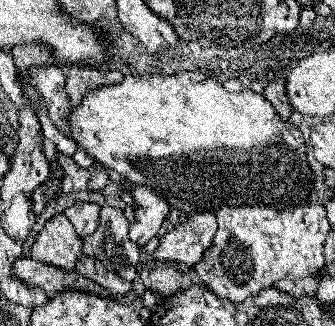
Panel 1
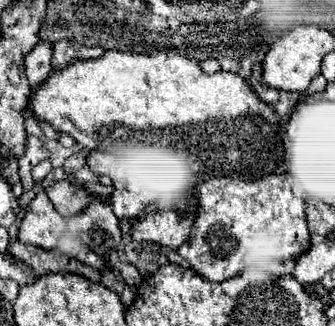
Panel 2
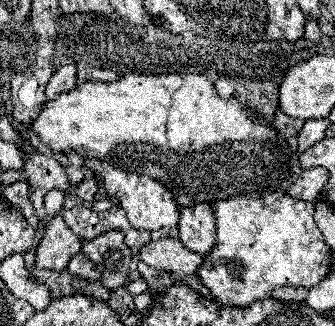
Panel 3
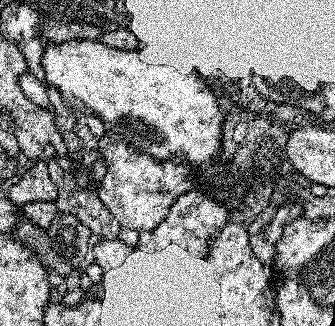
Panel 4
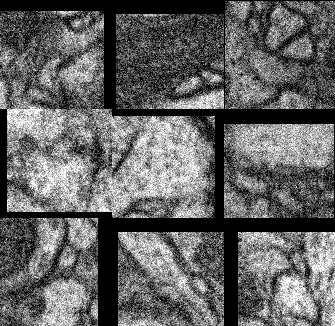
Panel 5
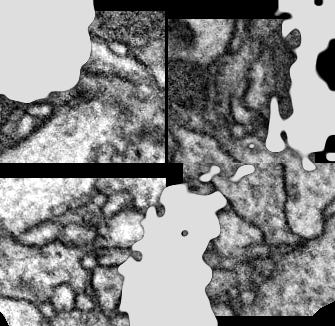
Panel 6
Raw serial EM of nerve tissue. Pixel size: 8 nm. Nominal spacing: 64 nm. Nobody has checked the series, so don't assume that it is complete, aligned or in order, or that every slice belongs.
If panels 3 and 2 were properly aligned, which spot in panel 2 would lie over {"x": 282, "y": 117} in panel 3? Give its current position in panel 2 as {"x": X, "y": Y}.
{"x": 262, "y": 90}

